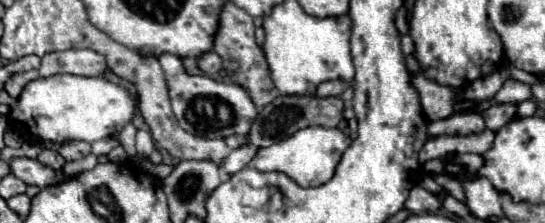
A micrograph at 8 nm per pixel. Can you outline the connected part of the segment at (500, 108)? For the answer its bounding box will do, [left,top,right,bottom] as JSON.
[480,103,518,131]

